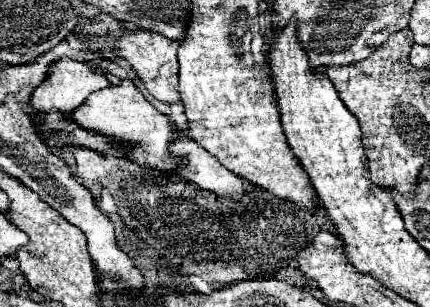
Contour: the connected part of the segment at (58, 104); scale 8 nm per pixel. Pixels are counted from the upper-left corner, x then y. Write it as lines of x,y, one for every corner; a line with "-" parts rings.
65,56
65,58
59,58
57,62
53,62
53,66
49,68
45,80
33,90
31,104
41,114
45,114
45,110
57,108
57,110
63,110
63,114
67,116
69,110
79,106
91,92
103,90
105,86
109,86
109,80
107,80
107,76
103,76
103,72
97,72
91,66
85,66
83,62
77,62
77,60
71,60
71,58

